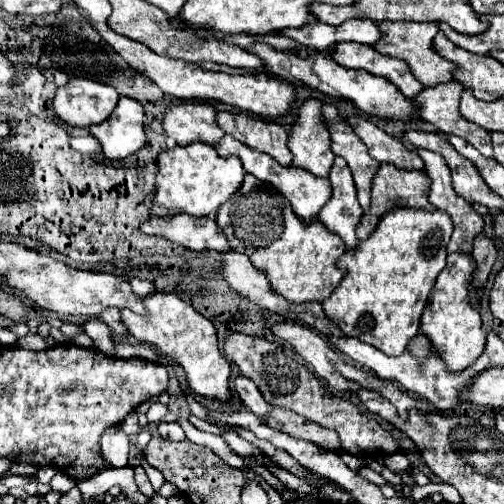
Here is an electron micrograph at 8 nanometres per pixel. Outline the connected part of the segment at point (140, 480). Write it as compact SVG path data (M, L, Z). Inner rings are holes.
M141 465L135 467L135 481L137 481L137 487L139 487L139 491L141 491L143 495L151 497L151 495L155 493L153 487L151 487L151 483L149 483L149 477L147 477L147 473L145 473L145 469L143 469Z

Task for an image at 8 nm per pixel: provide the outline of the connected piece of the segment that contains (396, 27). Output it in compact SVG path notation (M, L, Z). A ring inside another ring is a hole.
M385 21L385 23L377 23L377 27L381 27L381 35L385 35L385 39L381 39L381 43L377 43L377 49L381 55L389 55L395 59L403 59L409 65L409 71L413 71L415 79L423 83L423 87L433 87L437 83L447 83L453 79L451 71L453 71L453 63L441 59L435 51L433 51L433 37L437 35L439 27L435 23L405 23L405 21Z

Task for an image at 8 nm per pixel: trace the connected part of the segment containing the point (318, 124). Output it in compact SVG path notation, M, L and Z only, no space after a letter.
M317 99L305 101L299 109L299 119L289 133L287 147L293 153L293 165L317 177L329 177L333 165L331 137L323 127L321 103Z

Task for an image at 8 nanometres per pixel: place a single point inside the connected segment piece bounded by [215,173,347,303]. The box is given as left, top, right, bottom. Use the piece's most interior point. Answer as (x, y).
(299, 260)

